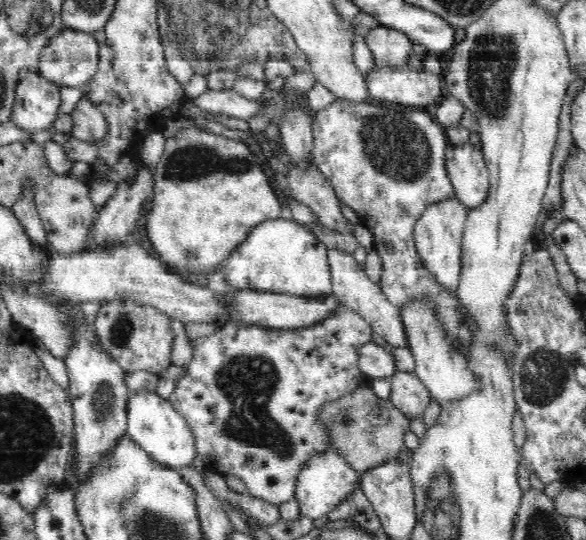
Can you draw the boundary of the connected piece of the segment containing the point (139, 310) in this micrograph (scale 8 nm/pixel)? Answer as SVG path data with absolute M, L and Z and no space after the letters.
M120 298L113 301L100 302L93 326L101 345L109 352L125 372L136 371L159 374L171 365L171 349L173 349L173 329L169 325L169 316L160 309L141 304L132 298Z

